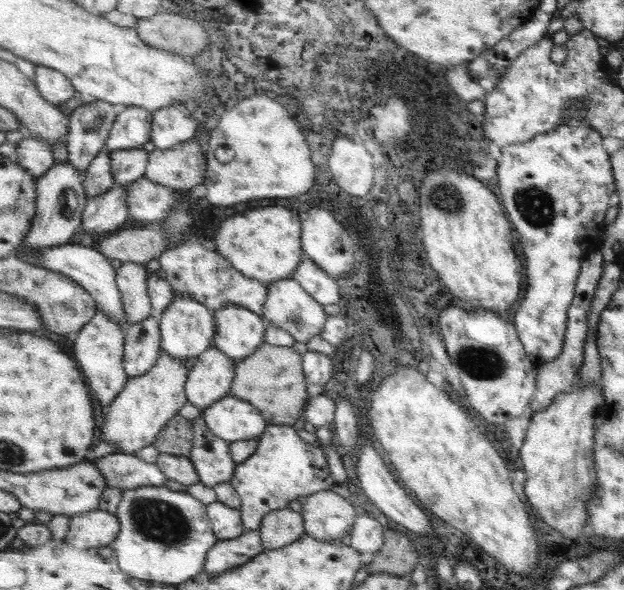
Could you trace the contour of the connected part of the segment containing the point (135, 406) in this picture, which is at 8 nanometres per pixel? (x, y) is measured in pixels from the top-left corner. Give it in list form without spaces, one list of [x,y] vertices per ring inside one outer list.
[[[163,352],[159,364],[151,374],[141,378],[129,378],[125,390],[115,398],[115,402],[103,412],[103,426],[101,426],[101,442],[113,446],[115,454],[135,456],[141,448],[155,446],[159,434],[167,428],[167,424],[177,416],[177,412],[191,402],[187,396],[187,382],[189,382],[187,368],[183,362],[171,358]]]

